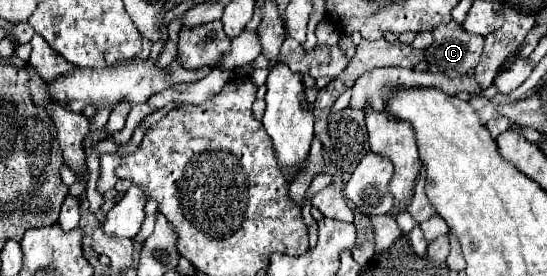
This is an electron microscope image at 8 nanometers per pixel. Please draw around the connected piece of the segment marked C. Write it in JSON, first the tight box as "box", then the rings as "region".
{"box":[427,19,483,77],"region":[[[453,19],[447,25],[433,29],[433,45],[427,47],[429,71],[443,73],[447,77],[465,75],[476,67],[483,53],[483,37],[467,33]]]}

